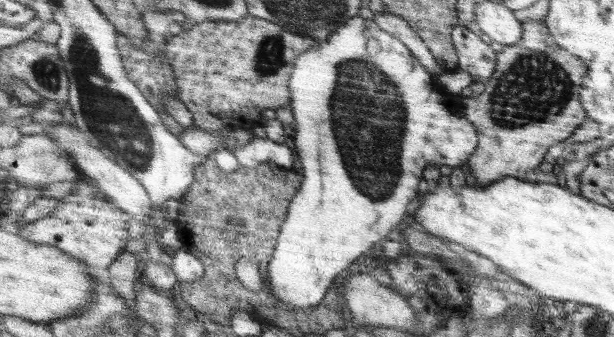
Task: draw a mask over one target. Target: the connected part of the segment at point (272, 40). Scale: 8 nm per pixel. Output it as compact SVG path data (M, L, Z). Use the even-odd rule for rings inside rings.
M248 16L240 23L225 21L194 23L193 28L184 30L167 41L165 56L170 62L170 68L174 70L177 99L193 114L193 125L214 132L224 126L230 126L234 116L242 120L242 116L250 108L262 113L266 108L276 110L289 106L291 93L288 80L294 68L294 61L302 52L317 45L317 40L310 36L296 36L268 20Z

